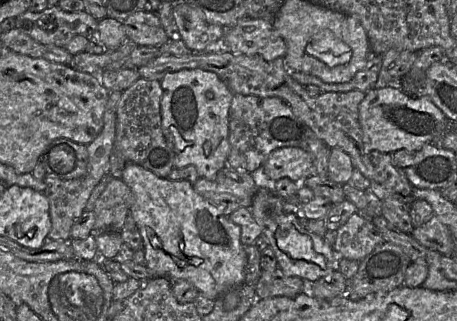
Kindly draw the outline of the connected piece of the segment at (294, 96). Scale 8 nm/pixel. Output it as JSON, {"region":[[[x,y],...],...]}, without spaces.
{"region":[[[215,48],[204,53],[191,53],[184,56],[162,55],[145,66],[137,69],[138,74],[145,79],[161,81],[165,75],[183,69],[201,69],[217,74],[220,79],[229,87],[234,94],[253,95],[258,97],[277,97],[287,103],[296,117],[305,123],[315,135],[330,148],[340,148],[351,158],[355,169],[359,170],[370,182],[369,192],[379,200],[396,199],[398,201],[409,201],[409,204],[416,200],[411,199],[414,187],[406,178],[404,173],[394,164],[392,153],[383,153],[370,149],[364,142],[363,132],[360,124],[359,106],[364,100],[366,92],[354,89],[348,92],[321,92],[320,95],[312,97],[308,95],[305,87],[298,83],[292,72],[286,67],[283,58],[273,61],[266,61],[260,56],[249,56],[233,53],[222,48]]]}

